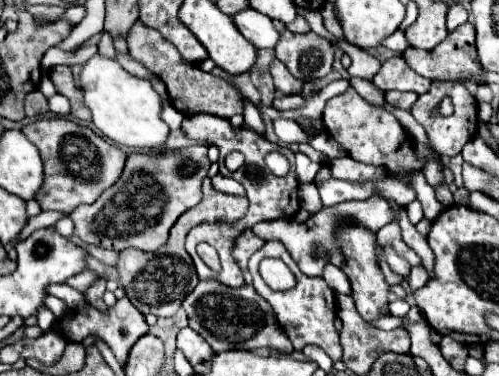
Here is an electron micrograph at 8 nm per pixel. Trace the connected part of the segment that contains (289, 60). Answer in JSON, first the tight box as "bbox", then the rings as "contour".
{"bbox":[273,20,333,82],"contour":[[[273,20],[279,32],[279,42],[275,46],[275,56],[281,60],[289,72],[301,82],[323,78],[331,72],[333,64],[333,44],[315,32],[293,34],[285,24]]]}

